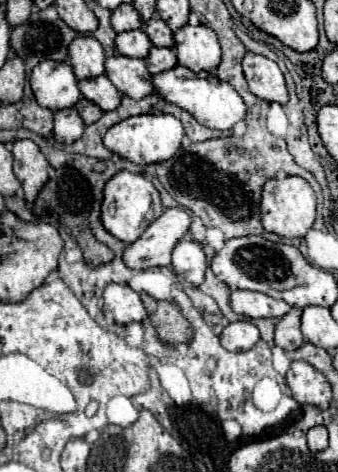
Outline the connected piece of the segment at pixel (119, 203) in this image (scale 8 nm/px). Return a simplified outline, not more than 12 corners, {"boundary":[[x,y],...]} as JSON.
{"boundary":[[143,174],[105,184],[103,226],[135,242],[165,206]]}

